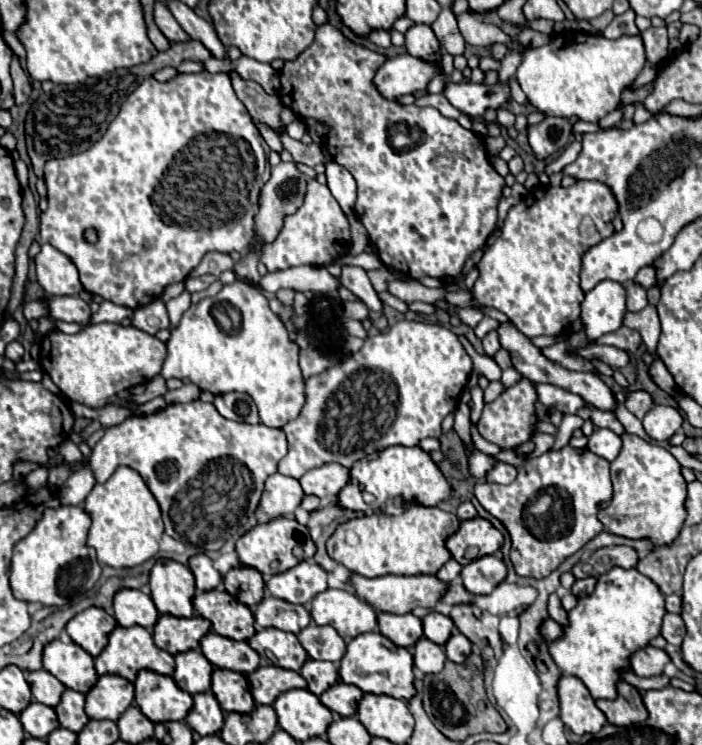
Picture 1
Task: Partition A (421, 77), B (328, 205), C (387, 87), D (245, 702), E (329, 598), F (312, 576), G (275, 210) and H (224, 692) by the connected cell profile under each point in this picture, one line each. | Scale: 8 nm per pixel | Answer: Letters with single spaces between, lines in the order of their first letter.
A C
B
D H
E
F
G

